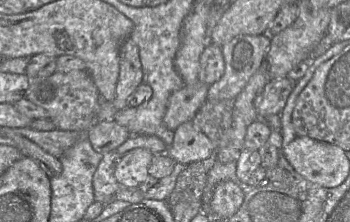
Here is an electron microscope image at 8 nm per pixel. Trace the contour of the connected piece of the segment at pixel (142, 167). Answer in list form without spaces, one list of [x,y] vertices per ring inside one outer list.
[[[136,148],[119,157],[114,177],[122,187],[138,187],[148,176],[154,155],[147,149]]]

